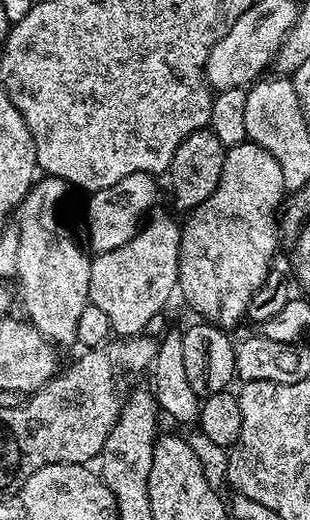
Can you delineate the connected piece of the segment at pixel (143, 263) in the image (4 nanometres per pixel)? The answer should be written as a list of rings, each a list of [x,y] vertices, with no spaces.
[[[157,216],[149,225],[138,227],[137,233],[123,246],[110,252],[99,252],[91,260],[91,282],[89,298],[92,304],[99,306],[107,314],[110,329],[118,337],[140,336],[145,328],[161,312],[161,307],[169,300],[169,295],[177,288],[177,271],[179,270],[179,242],[181,241],[181,224],[169,216]]]

